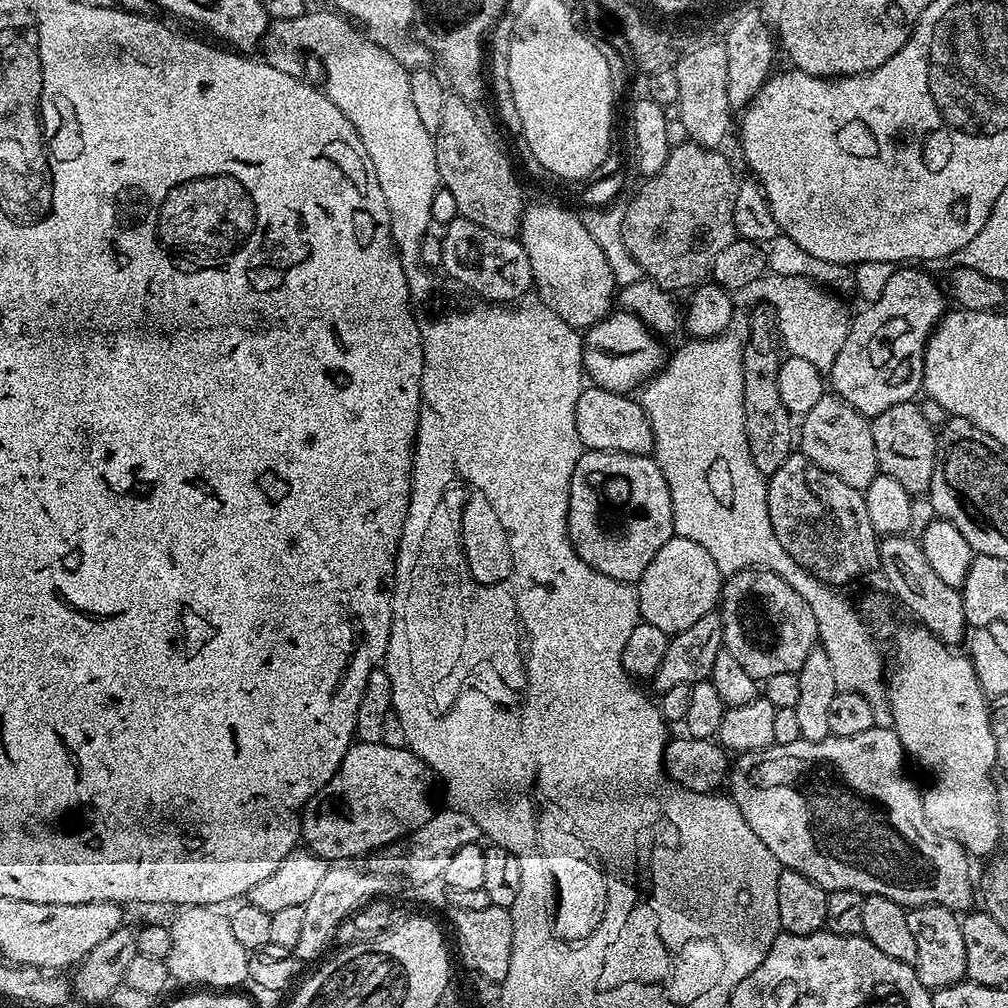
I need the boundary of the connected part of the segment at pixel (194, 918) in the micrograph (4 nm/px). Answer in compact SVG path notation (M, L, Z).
M189 904L181 907L180 912L173 920L170 920L170 952L168 954L168 974L173 981L176 980L180 984L192 984L188 986L203 986L208 990L236 990L240 983L245 983L248 980L248 953L249 948L241 946L237 936L234 934L233 928L230 926L230 915L227 911L221 910L219 907L210 904Z

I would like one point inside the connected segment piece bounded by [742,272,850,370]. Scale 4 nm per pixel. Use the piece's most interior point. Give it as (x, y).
(811, 320)

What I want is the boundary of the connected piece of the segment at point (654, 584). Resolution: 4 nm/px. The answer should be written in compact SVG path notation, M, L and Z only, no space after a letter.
M672 535L654 554L650 566L641 574L635 585L640 603L640 619L650 626L658 626L658 630L675 634L690 629L698 618L717 607L722 591L722 577L718 566L714 566L714 558L698 546L698 542L690 542L690 538Z

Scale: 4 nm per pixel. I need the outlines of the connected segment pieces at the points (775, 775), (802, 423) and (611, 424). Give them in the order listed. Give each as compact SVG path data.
M875 727L853 736L831 735L818 742L800 739L798 742L789 744L775 743L772 747L757 752L753 756L737 755L731 761L726 788L732 801L738 806L738 810L742 810L742 818L746 818L746 826L750 826L750 830L754 830L754 834L758 834L758 838L766 842L766 850L770 850L770 854L778 858L781 869L806 874L810 882L822 886L825 892L854 890L864 893L865 896L885 896L898 902L905 910L937 904L957 914L967 913L973 907L972 888L974 892L974 876L972 880L971 874L968 873L968 863L970 863L968 851L955 838L941 834L934 827L928 813L924 811L924 797L921 789L919 787L916 789L915 782L904 773L904 764L906 765L906 753L895 729Z
M825 394L818 398L814 410L802 417L798 424L798 448L810 462L822 466L822 470L834 474L834 478L842 478L846 486L866 489L878 475L869 417L863 416L838 395Z
M585 387L574 410L574 426L577 441L593 452L625 452L646 456L654 448L654 434L643 406L639 399L623 392Z

